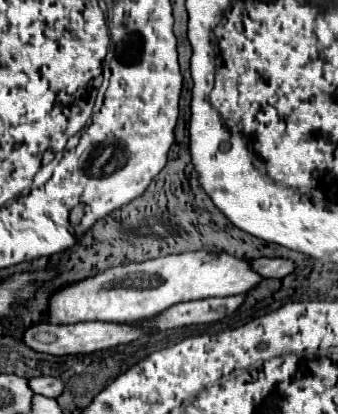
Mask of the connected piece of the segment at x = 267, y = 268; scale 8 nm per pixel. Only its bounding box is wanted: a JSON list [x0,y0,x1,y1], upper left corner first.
[251,259,295,279]

